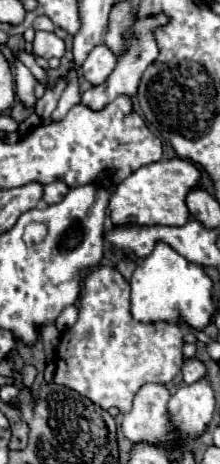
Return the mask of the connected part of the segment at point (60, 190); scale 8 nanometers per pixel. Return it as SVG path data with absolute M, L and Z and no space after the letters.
M54 181L54 183L44 187L44 199L46 199L46 203L52 205L56 201L62 201L68 191L70 189L68 189L68 185L64 185L64 181Z

